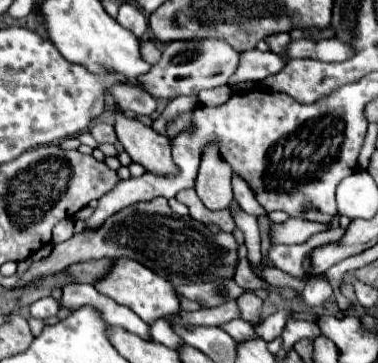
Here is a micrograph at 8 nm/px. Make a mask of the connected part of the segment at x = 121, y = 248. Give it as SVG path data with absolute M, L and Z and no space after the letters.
M158 197L148 203L136 203L118 211L104 223L104 227L94 233L84 231L64 243L54 245L52 255L48 259L32 263L16 283L16 287L26 287L32 281L54 275L72 263L102 257L130 257L178 287L198 281L232 279L238 265L238 243L230 233L212 233L204 223L198 223L192 217L178 217L170 209L168 201L164 197Z

